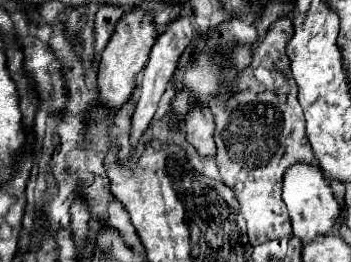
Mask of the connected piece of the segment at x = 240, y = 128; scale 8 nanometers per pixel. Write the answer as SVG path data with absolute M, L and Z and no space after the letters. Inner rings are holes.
M283 16L273 22L265 38L257 42L251 66L239 76L231 92L221 94L213 102L213 116L217 126L215 162L221 180L235 192L241 214L247 220L247 236L251 246L291 236L287 206L281 198L283 172L295 162L309 160L311 164L317 164L305 136L305 118L297 100L297 86L291 76L291 62L285 54L289 38L293 38L293 24L289 16ZM257 66L265 66L273 74L275 88L271 92L265 88L257 88L257 78L253 76L253 70Z

